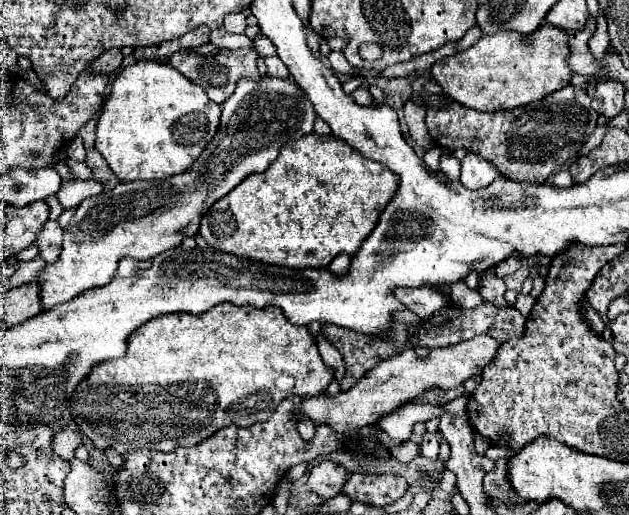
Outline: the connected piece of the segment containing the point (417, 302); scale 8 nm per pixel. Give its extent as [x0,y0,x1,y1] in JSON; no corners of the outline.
[393,289,445,320]

